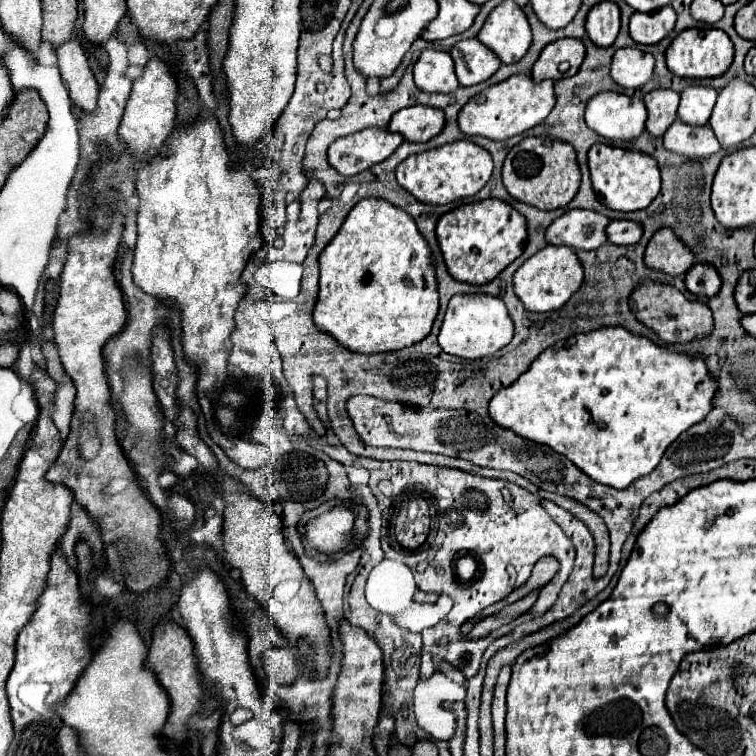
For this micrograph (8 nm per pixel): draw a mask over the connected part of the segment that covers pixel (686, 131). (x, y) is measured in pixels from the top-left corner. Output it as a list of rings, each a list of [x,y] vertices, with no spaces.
[[[679,119],[663,135],[663,145],[669,153],[677,153],[687,159],[707,159],[721,149],[717,137],[707,125],[689,127]]]

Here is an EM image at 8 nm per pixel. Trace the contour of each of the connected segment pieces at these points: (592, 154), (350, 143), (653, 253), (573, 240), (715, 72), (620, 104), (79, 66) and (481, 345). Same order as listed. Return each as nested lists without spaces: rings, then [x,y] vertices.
[[[597,143],[587,153],[587,165],[591,175],[591,185],[601,203],[613,211],[639,211],[645,209],[659,193],[661,177],[653,157],[643,155],[639,151],[625,151],[619,147],[611,147],[605,143]]]
[[[371,127],[331,143],[327,157],[329,157],[329,165],[337,173],[341,173],[343,177],[353,177],[385,161],[401,143],[403,139],[397,133]]]
[[[659,229],[647,245],[645,265],[649,269],[677,277],[691,269],[693,253],[683,247],[671,229]]]
[[[569,209],[565,211],[559,219],[549,225],[545,231],[545,239],[549,245],[565,245],[571,247],[573,251],[577,249],[597,249],[601,247],[607,237],[605,237],[605,227],[609,225],[609,219],[589,211],[589,209]]]
[[[687,29],[667,49],[667,67],[677,77],[715,79],[721,77],[733,63],[733,43],[721,29]]]
[[[599,93],[585,109],[587,127],[611,141],[637,139],[645,131],[645,121],[643,101],[619,93]]]
[[[71,37],[63,45],[59,45],[57,57],[59,57],[61,77],[69,89],[69,97],[73,99],[73,103],[83,111],[93,111],[97,105],[99,85],[93,77],[89,59],[77,37]]]
[[[455,295],[449,301],[439,331],[439,345],[445,353],[463,359],[481,359],[497,353],[513,339],[513,321],[505,303],[491,295]]]

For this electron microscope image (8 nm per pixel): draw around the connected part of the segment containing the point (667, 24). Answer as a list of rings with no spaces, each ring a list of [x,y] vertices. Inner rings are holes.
[[[671,5],[653,13],[633,13],[629,23],[631,39],[639,45],[657,45],[675,29],[675,19]]]

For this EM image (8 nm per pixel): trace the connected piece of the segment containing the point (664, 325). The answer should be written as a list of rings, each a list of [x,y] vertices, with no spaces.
[[[645,281],[641,287],[637,287],[631,293],[631,311],[645,327],[653,329],[657,333],[657,337],[667,345],[685,345],[685,343],[691,343],[693,339],[711,335],[711,331],[713,331],[713,315],[705,303],[689,301],[675,287],[661,285],[661,283]]]

